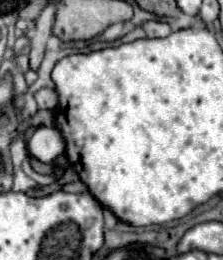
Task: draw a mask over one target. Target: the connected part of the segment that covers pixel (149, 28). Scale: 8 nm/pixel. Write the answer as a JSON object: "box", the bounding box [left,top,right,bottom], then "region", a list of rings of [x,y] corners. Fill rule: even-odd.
{"box":[143,21,171,37],"region":[[[147,21],[143,27],[147,37],[167,37],[171,33],[171,25],[163,21]]]}

